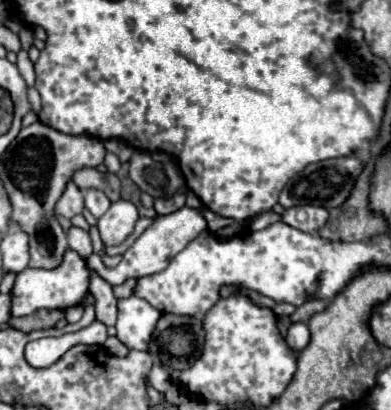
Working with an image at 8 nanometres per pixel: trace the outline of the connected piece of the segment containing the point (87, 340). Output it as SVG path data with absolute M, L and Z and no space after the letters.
M93 322L89 328L83 328L75 334L75 344L103 344L107 340L107 326L101 322Z

